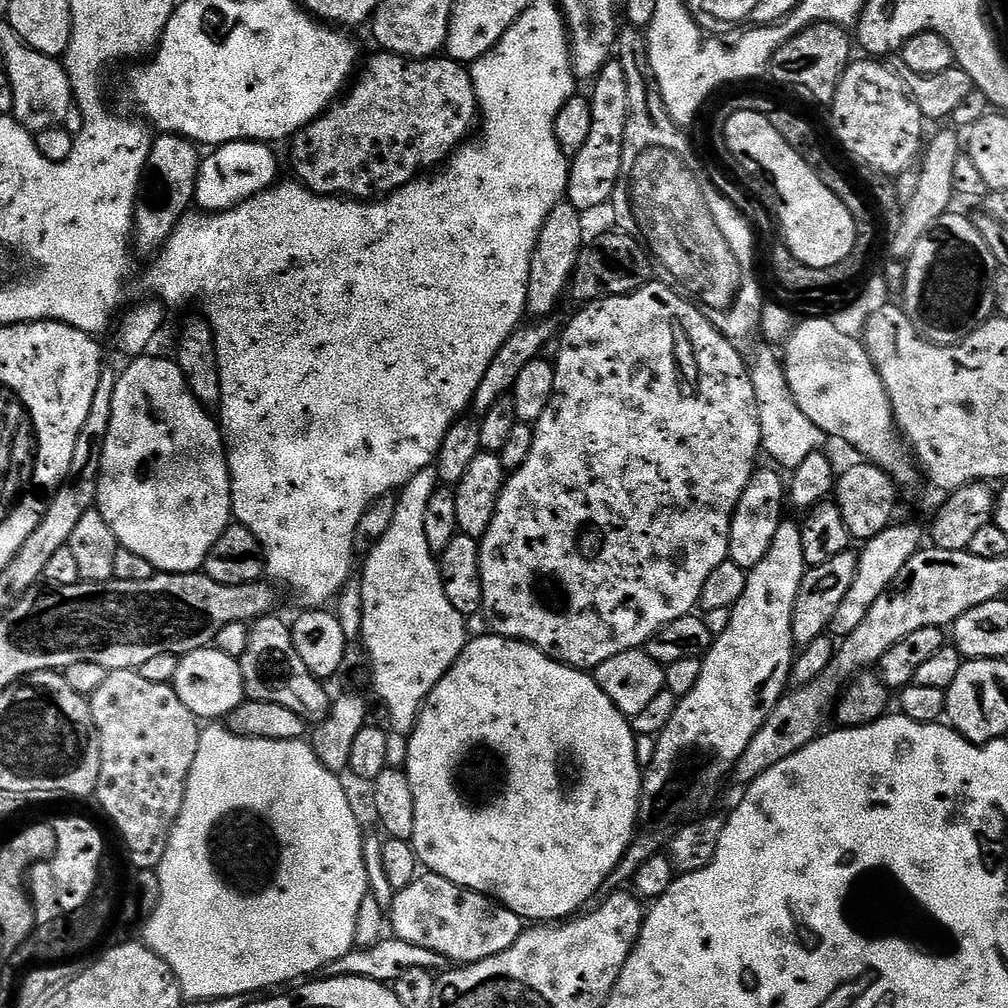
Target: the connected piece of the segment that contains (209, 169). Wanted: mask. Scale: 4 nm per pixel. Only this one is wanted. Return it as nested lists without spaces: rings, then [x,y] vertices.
[[[236,140],[233,144],[222,144],[211,149],[212,152],[200,161],[200,171],[196,173],[195,203],[201,204],[208,214],[226,212],[237,204],[271,188],[277,183],[276,156],[269,145],[255,140]]]

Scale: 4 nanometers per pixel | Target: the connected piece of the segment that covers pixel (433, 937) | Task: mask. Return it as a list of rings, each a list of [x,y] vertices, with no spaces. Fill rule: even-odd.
[[[435,874],[417,875],[406,892],[404,897],[409,894],[428,897],[425,900],[415,900],[412,896],[405,898],[403,940],[426,950],[434,950],[434,954],[456,966],[477,964],[479,960],[502,954],[502,950],[514,946],[526,928],[525,921],[518,914],[491,896],[483,896]]]

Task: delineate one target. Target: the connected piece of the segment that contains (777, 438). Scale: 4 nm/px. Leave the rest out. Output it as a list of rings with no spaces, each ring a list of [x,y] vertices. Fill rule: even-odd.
[[[765,347],[759,350],[754,366],[752,364],[750,368],[752,387],[756,391],[759,411],[760,446],[763,455],[773,456],[781,464],[776,463],[781,469],[795,470],[806,456],[814,451],[812,439],[818,436],[818,432],[794,402],[779,353],[777,351],[775,353],[773,347]]]

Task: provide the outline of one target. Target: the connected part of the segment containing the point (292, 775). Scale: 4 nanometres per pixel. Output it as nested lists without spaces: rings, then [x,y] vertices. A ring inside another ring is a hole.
[[[221,726],[221,728],[207,728],[207,727],[205,727],[205,728],[204,728],[204,729],[203,729],[203,731],[201,731],[201,734],[200,734],[200,741],[199,741],[199,742],[198,742],[198,754],[194,754],[194,762],[193,762],[193,763],[192,763],[192,765],[191,765],[191,766],[190,766],[190,774],[189,774],[189,775],[188,775],[188,785],[187,785],[187,786],[186,786],[186,794],[185,794],[185,795],[184,795],[184,805],[183,805],[183,806],[182,806],[182,810],[181,810],[181,811],[180,811],[180,817],[178,817],[178,819],[176,819],[176,823],[175,823],[175,824],[173,824],[173,826],[172,826],[172,831],[171,831],[171,832],[169,832],[169,833],[168,833],[168,849],[167,849],[167,850],[165,850],[165,851],[164,851],[164,857],[162,857],[162,858],[161,858],[161,859],[160,859],[160,862],[159,862],[159,865],[158,865],[158,875],[159,875],[159,878],[160,878],[160,897],[159,897],[159,898],[158,898],[158,906],[157,906],[157,907],[156,907],[156,909],[155,909],[155,910],[153,910],[153,912],[152,912],[152,915],[151,915],[151,916],[149,916],[149,917],[147,917],[147,919],[145,919],[145,920],[144,920],[144,921],[143,921],[143,924],[144,924],[144,936],[142,936],[142,943],[143,943],[143,944],[144,944],[144,945],[145,945],[145,946],[147,946],[147,947],[148,947],[148,948],[149,948],[149,949],[150,949],[150,950],[151,950],[151,951],[152,951],[152,952],[153,952],[153,953],[154,953],[154,954],[158,954],[158,958],[162,958],[162,962],[166,962],[166,966],[170,966],[170,970],[171,970],[171,971],[172,971],[172,972],[173,972],[173,973],[174,973],[174,975],[176,975],[176,980],[177,980],[177,981],[178,981],[178,982],[179,982],[179,983],[180,983],[180,990],[181,990],[181,993],[183,993],[183,995],[184,995],[184,996],[185,996],[185,997],[187,997],[187,999],[188,999],[188,1000],[189,1000],[189,1001],[194,1001],[194,1000],[217,1000],[217,999],[218,999],[218,998],[226,998],[226,997],[227,997],[227,996],[242,996],[242,997],[247,997],[247,996],[248,996],[248,995],[249,995],[249,993],[248,993],[248,992],[260,992],[260,991],[262,991],[262,990],[263,990],[263,988],[276,988],[276,987],[278,987],[278,986],[279,986],[279,984],[288,984],[288,983],[290,983],[290,982],[291,982],[291,980],[296,980],[296,979],[297,979],[297,980],[296,980],[296,981],[299,981],[299,980],[300,980],[300,979],[301,979],[301,978],[308,978],[308,977],[311,977],[311,976],[312,976],[312,975],[313,975],[313,974],[316,974],[316,973],[312,973],[312,974],[311,974],[311,972],[316,972],[316,971],[318,971],[318,970],[319,970],[319,968],[320,968],[320,971],[321,971],[321,970],[324,970],[324,969],[327,969],[327,967],[328,967],[328,965],[329,965],[329,964],[332,964],[332,963],[334,963],[334,962],[335,962],[335,960],[337,960],[337,959],[338,959],[338,958],[342,958],[342,957],[343,957],[343,956],[345,956],[345,955],[346,955],[346,953],[347,953],[347,952],[350,952],[350,951],[352,951],[352,949],[353,949],[353,948],[355,948],[355,947],[357,947],[357,945],[356,945],[356,942],[355,942],[355,922],[357,922],[357,921],[358,921],[358,910],[360,910],[360,909],[361,909],[361,903],[362,903],[362,900],[363,900],[363,899],[366,899],[366,898],[368,898],[368,897],[369,897],[369,896],[370,896],[370,891],[369,891],[369,883],[368,883],[368,874],[367,874],[367,868],[366,868],[366,862],[365,862],[365,861],[364,861],[364,858],[363,858],[363,846],[364,846],[364,840],[365,840],[365,837],[366,837],[366,832],[365,832],[365,830],[364,830],[364,831],[363,831],[363,830],[362,830],[362,829],[360,829],[360,820],[359,820],[359,818],[358,818],[358,817],[356,817],[356,812],[355,812],[355,810],[354,810],[354,809],[352,809],[352,800],[351,800],[351,798],[350,798],[350,797],[348,797],[348,792],[347,792],[347,790],[346,790],[346,789],[344,789],[344,784],[343,784],[343,782],[342,782],[342,781],[340,781],[340,780],[342,780],[342,779],[341,779],[341,777],[340,777],[340,776],[339,776],[339,775],[337,775],[337,773],[335,773],[335,772],[331,772],[331,771],[330,771],[330,770],[328,770],[328,769],[327,769],[327,768],[326,768],[326,766],[324,766],[324,765],[323,765],[323,764],[322,764],[322,762],[320,762],[320,761],[319,761],[319,759],[318,759],[318,758],[317,758],[317,756],[316,756],[316,754],[315,754],[315,750],[313,750],[313,748],[312,748],[312,745],[311,745],[311,743],[308,743],[308,742],[305,742],[305,741],[304,741],[304,740],[303,740],[303,739],[300,739],[300,738],[297,738],[297,739],[294,739],[294,740],[267,740],[267,739],[266,739],[266,738],[258,738],[258,737],[257,737],[257,736],[238,736],[238,735],[236,735],[236,733],[235,733],[235,732],[233,732],[233,731],[231,731],[231,730],[229,730],[229,729],[228,729],[228,728],[227,728],[227,727],[224,727],[224,726]]]

